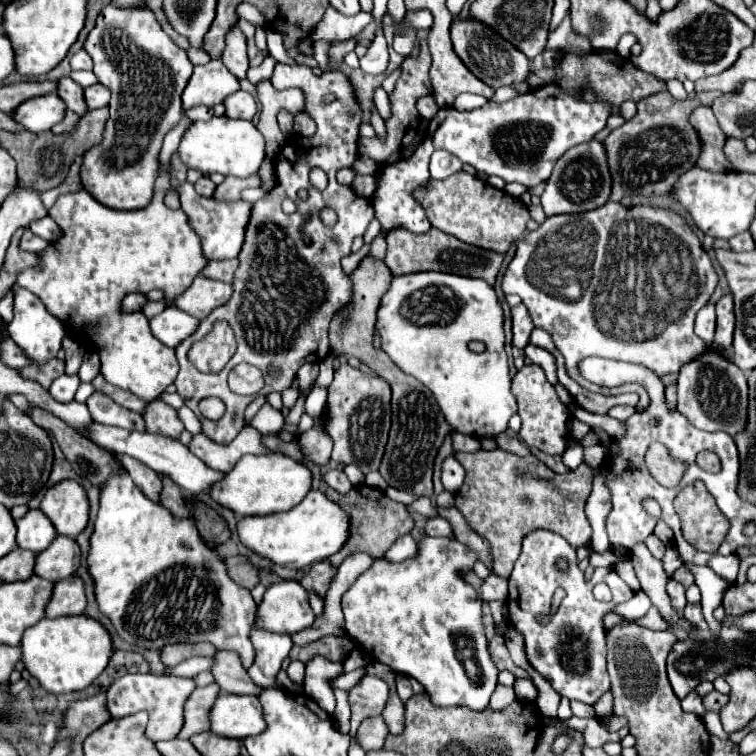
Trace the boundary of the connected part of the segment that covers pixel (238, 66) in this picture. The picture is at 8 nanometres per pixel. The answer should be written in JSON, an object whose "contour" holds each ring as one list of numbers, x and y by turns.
{"contour":[[235,27,235,29,231,29,231,33,227,33,227,41,225,43,227,45,225,45,221,61,225,63,225,67,237,79,245,79,245,73,247,73,247,67,249,67,245,35,239,31,239,27]]}

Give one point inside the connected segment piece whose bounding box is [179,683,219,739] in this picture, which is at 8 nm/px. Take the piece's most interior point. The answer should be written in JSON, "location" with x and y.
{"location":[198,706]}

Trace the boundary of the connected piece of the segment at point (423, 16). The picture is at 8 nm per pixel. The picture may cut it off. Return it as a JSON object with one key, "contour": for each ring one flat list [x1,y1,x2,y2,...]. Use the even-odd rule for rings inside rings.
{"contour":[[407,11,407,15,401,21,401,25,405,29,407,27,413,27,413,29,429,29,433,25,433,17,427,11]]}

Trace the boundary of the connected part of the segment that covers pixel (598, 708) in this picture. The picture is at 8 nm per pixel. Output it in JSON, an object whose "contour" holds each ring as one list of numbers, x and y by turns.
{"contour":[[605,693,605,695,601,697,601,701,593,705,593,709,595,709,595,713,597,713,599,719,613,715,613,711,611,711,611,701,613,701,613,693]]}

